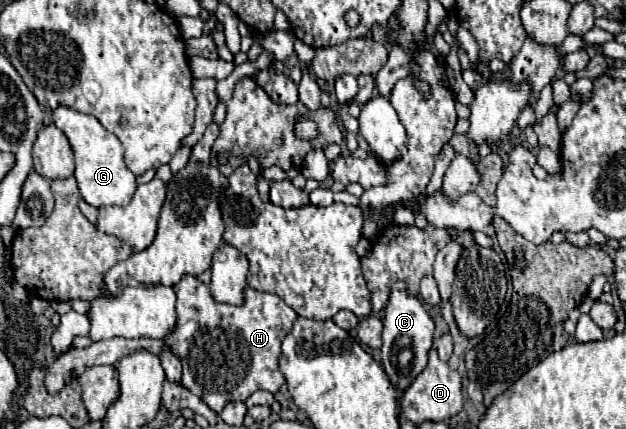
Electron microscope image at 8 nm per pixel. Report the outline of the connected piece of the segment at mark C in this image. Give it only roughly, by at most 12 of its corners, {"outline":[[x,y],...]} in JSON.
{"outline":[[394,284],[380,360],[404,392],[428,364],[434,322]]}

